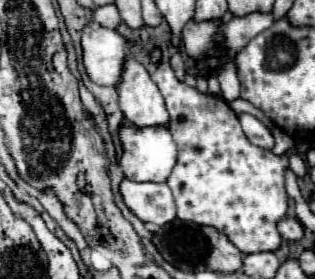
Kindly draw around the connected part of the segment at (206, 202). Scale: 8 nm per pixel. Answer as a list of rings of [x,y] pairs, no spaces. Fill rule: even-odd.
[[[160,62],[156,72],[152,74],[152,80],[156,82],[158,90],[164,96],[166,108],[170,112],[170,134],[178,146],[178,160],[168,178],[168,186],[176,200],[178,218],[200,224],[200,226],[212,226],[228,234],[228,238],[236,244],[236,248],[242,254],[278,250],[282,244],[278,222],[286,216],[288,202],[290,202],[290,196],[286,194],[286,186],[284,186],[286,184],[284,170],[290,168],[288,154],[276,156],[272,150],[254,146],[242,132],[238,116],[226,104],[226,100],[220,96],[202,94],[198,88],[192,88],[186,82],[180,82],[170,62]]]

